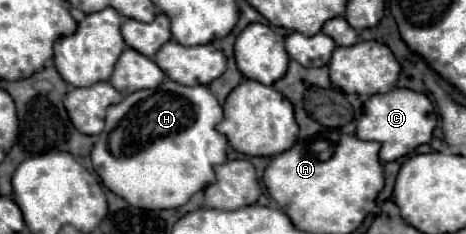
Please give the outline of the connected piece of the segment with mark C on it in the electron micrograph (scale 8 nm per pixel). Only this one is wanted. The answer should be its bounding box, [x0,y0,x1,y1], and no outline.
[357,88,437,162]

